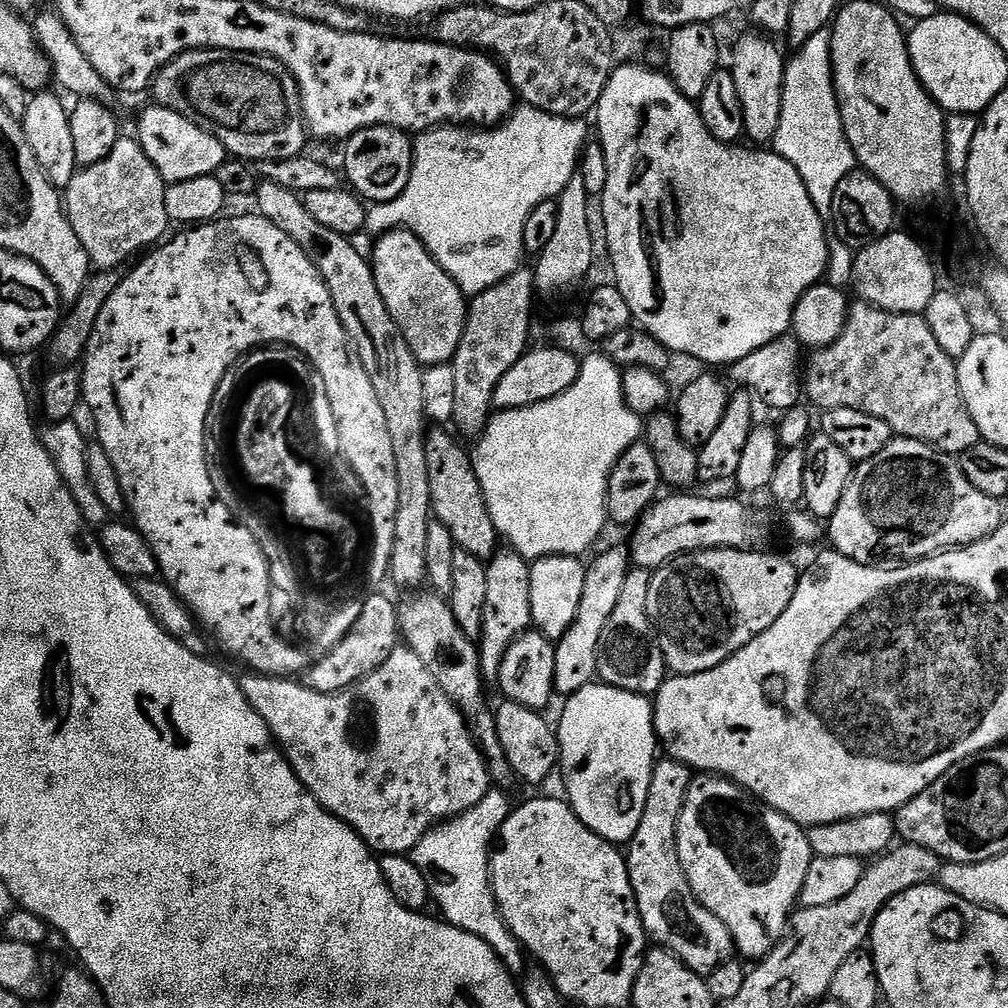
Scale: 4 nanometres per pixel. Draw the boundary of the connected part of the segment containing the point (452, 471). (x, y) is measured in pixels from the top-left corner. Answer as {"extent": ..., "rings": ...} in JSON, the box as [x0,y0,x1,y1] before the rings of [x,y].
{"extent":[426,430,498,562],"rings":[[[432,430],[426,439],[426,470],[430,470],[432,514],[442,522],[442,526],[446,526],[446,530],[450,530],[450,538],[454,538],[457,548],[487,562],[498,551],[498,533],[490,518],[490,510],[486,506],[486,498],[482,494],[469,449],[467,452],[459,444],[461,441],[449,432]]]}

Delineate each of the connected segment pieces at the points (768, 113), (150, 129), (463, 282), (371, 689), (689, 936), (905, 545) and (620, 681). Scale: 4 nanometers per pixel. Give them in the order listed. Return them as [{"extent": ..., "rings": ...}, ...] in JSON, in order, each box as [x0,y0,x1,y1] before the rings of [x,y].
[{"extent":[730,30,786,146],"rings":[[[748,30],[745,36],[737,38],[732,48],[730,71],[734,87],[738,89],[738,102],[742,102],[744,136],[752,139],[751,143],[756,146],[768,146],[775,141],[782,114],[786,56],[771,43],[775,44],[767,35]]]},{"extent":[138,106,226,185],"rings":[[[163,106],[151,107],[140,116],[138,139],[146,158],[150,158],[150,162],[154,162],[154,170],[158,170],[165,185],[215,174],[218,166],[222,166],[226,159],[222,142],[218,142],[218,138],[214,138],[214,134],[202,130],[202,126],[190,122],[190,118],[186,118],[174,110]]]},{"extent":[379,106,589,298],"rings":[[[520,106],[503,124],[497,124],[491,130],[457,130],[452,126],[441,126],[419,133],[412,146],[411,176],[406,190],[395,199],[379,205],[381,212],[386,214],[388,224],[386,226],[405,228],[415,234],[424,243],[429,254],[436,259],[438,266],[442,266],[442,270],[446,270],[446,274],[450,274],[450,278],[454,278],[456,285],[464,291],[465,297],[471,298],[490,290],[492,286],[498,286],[498,282],[502,282],[522,266],[520,256],[525,255],[522,230],[526,226],[526,218],[530,218],[530,210],[534,210],[534,206],[547,200],[556,200],[572,176],[578,172],[580,157],[586,147],[586,141],[589,139],[586,125],[584,120],[567,120],[561,116],[551,116],[537,108]]]},{"extent":[239,646,490,854],"rings":[[[401,646],[374,670],[366,678],[362,678],[352,688],[342,690],[338,694],[318,694],[312,688],[304,687],[303,683],[292,678],[279,678],[277,676],[261,676],[258,672],[248,672],[239,677],[240,689],[254,706],[254,710],[264,719],[268,729],[272,731],[272,737],[276,739],[277,745],[284,757],[288,759],[289,766],[294,770],[294,774],[304,783],[306,790],[319,802],[327,812],[337,816],[339,820],[344,820],[376,854],[408,854],[414,846],[424,837],[429,830],[438,824],[443,824],[445,820],[452,820],[455,816],[461,816],[466,810],[478,806],[482,798],[490,791],[490,777],[488,775],[488,764],[484,760],[484,755],[478,750],[478,746],[472,741],[472,736],[468,732],[468,725],[464,722],[464,715],[459,712],[442,694],[438,682],[422,666],[422,658],[414,654],[407,646]]]},{"extent":[626,759,734,974],"rings":[[[657,759],[652,770],[650,794],[646,794],[646,810],[642,810],[642,822],[638,822],[634,838],[626,845],[626,859],[647,939],[675,954],[690,970],[707,974],[733,959],[734,945],[722,918],[714,918],[690,890],[690,882],[686,882],[678,858],[676,831],[693,779],[693,769],[682,762]]]},{"extent":[826,436,1002,565],"rings":[[[896,436],[874,458],[855,465],[852,480],[832,519],[827,521],[826,536],[832,539],[831,547],[859,564],[879,565],[881,562],[915,562],[927,560],[949,550],[967,548],[988,536],[994,535],[1002,523],[1001,501],[982,494],[970,486],[970,478],[962,474],[959,463],[944,452],[917,440]]]},{"extent":[596,567,666,697],"rings":[[[633,567],[626,574],[618,606],[614,606],[614,614],[610,614],[606,630],[602,630],[596,663],[597,677],[603,683],[647,697],[659,692],[666,679],[664,655],[646,610],[646,594],[650,594],[651,581],[652,572],[646,568]]]}]

